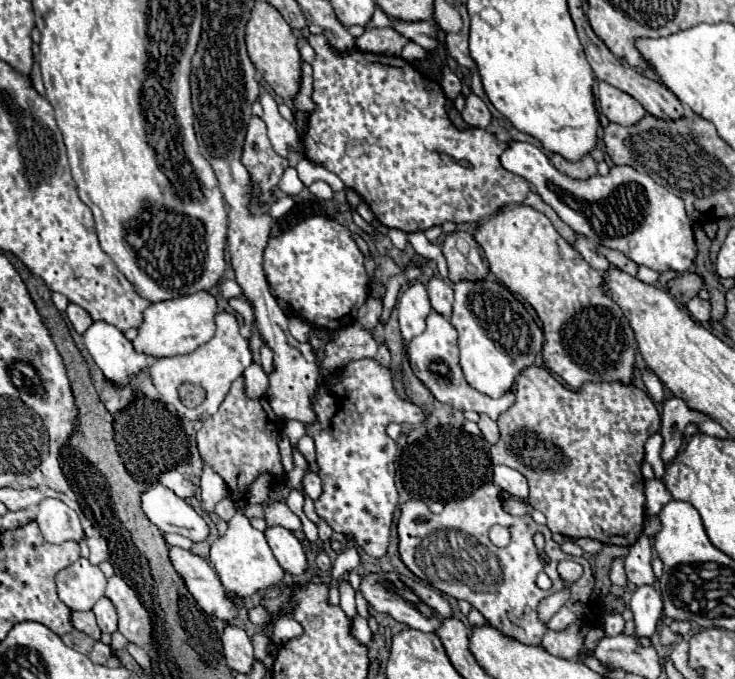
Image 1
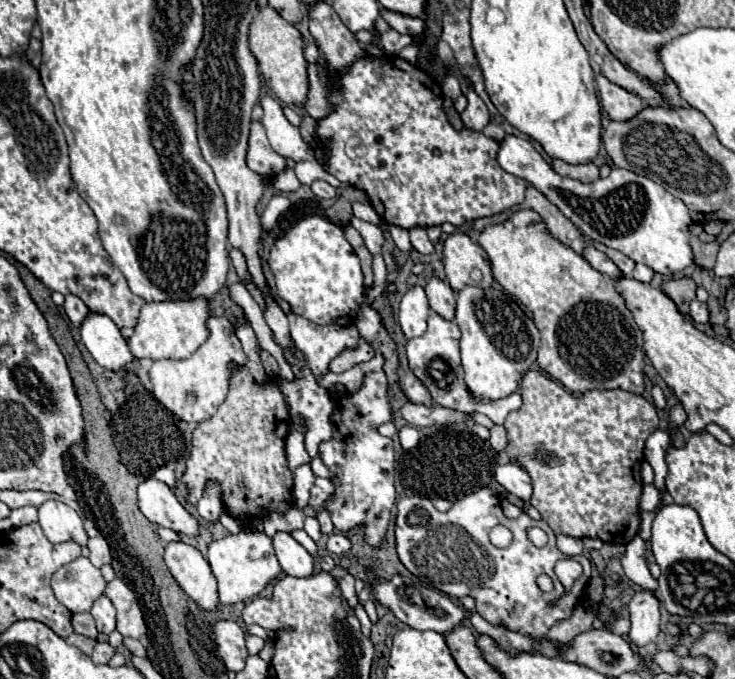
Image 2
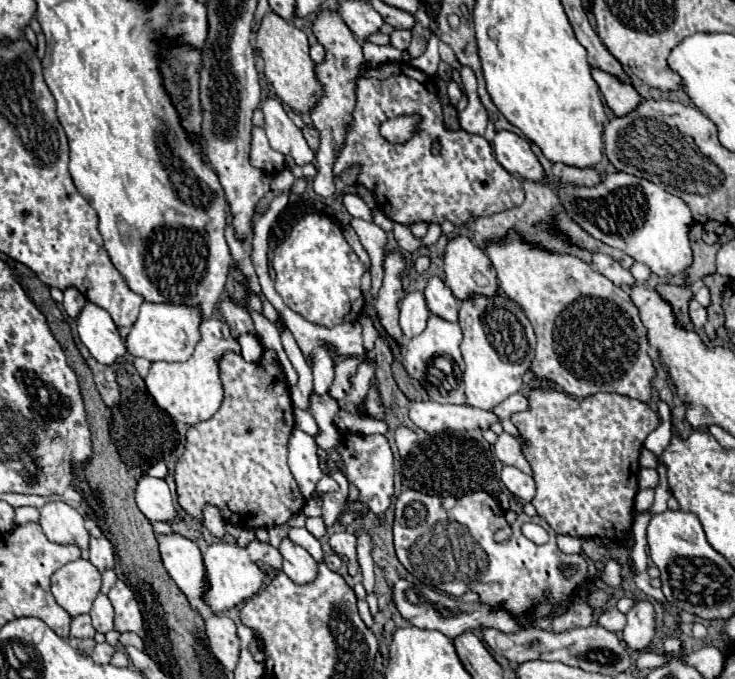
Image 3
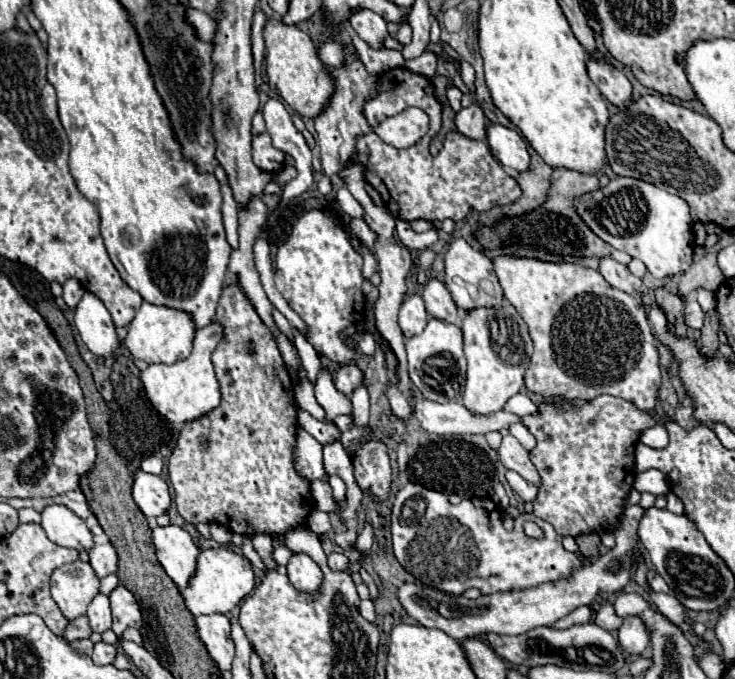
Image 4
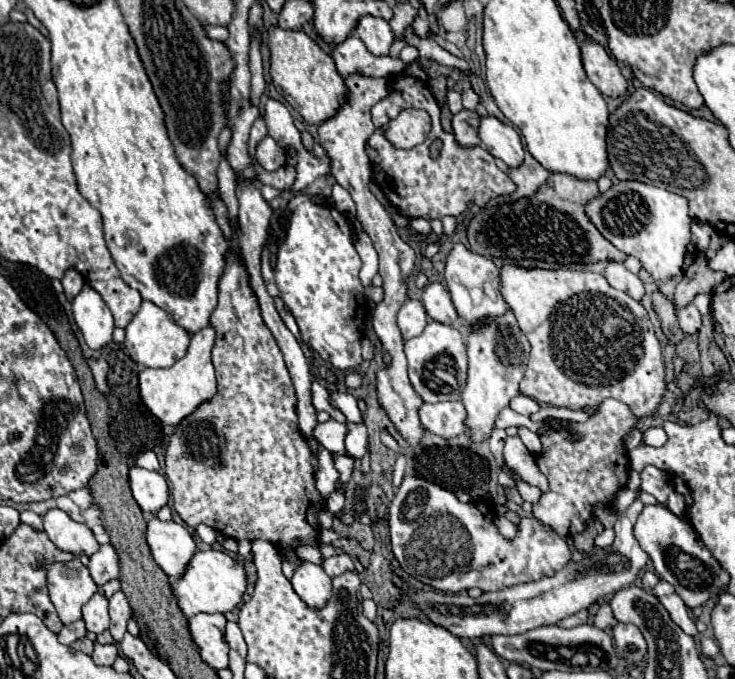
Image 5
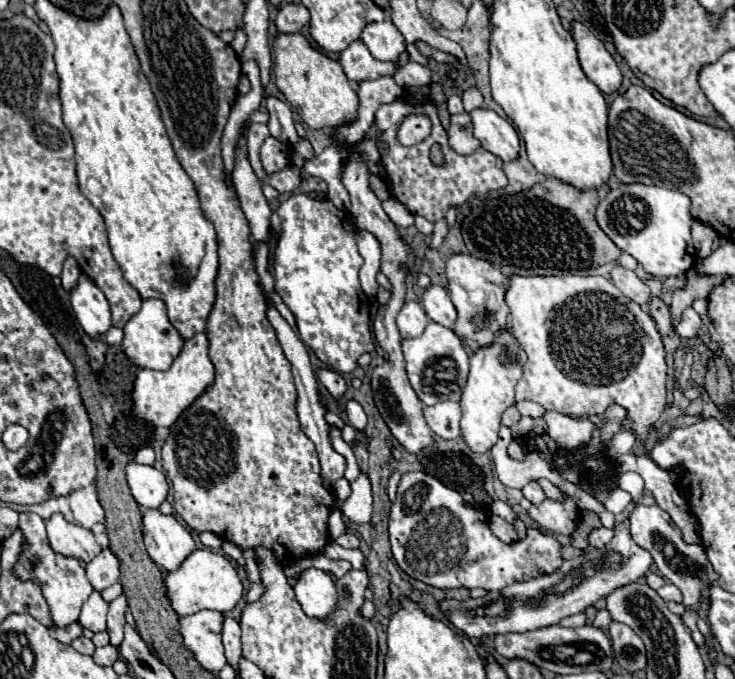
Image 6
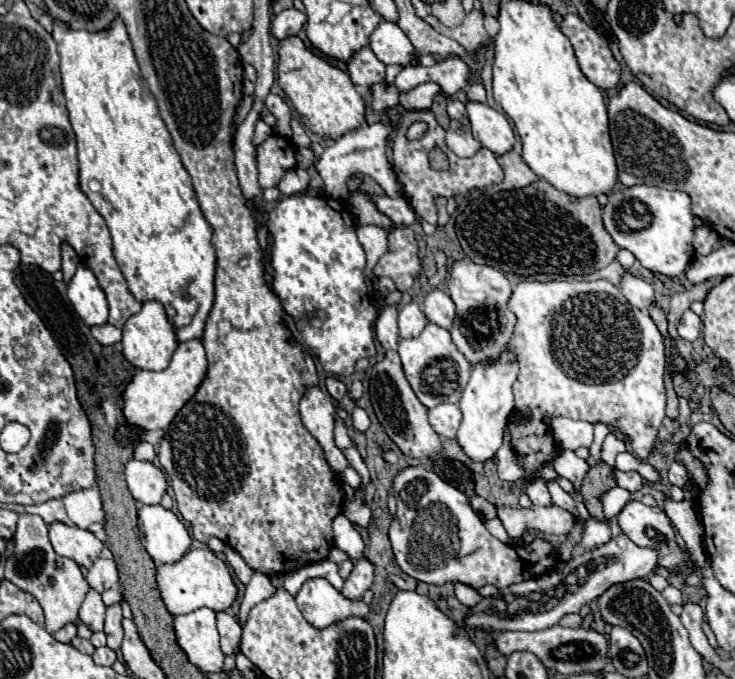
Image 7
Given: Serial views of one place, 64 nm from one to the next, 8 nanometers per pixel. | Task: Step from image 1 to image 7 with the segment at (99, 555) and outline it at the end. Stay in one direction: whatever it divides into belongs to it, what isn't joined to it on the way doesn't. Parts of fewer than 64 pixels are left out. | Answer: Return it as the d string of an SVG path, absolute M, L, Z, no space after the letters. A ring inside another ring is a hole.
M98 558L92 568L88 570L88 576L86 576L90 588L94 588L96 592L104 592L108 588L114 588L118 586L118 570L116 570L116 562L112 558Z

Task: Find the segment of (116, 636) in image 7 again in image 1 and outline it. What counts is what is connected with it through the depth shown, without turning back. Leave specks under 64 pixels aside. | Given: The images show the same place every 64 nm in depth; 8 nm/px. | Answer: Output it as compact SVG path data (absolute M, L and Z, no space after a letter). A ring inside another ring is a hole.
M108 578L106 598L112 600L118 612L118 632L124 634L130 642L144 646L152 636L152 622L148 618L146 608L140 604L134 590L120 578Z

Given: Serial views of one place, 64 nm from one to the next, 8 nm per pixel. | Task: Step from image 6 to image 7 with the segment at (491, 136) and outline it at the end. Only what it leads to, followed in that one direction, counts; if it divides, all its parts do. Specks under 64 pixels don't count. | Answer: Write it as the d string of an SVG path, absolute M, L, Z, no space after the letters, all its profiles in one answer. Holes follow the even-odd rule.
M466 102L468 120L472 124L472 134L494 154L506 154L514 146L514 130L504 114L482 102Z

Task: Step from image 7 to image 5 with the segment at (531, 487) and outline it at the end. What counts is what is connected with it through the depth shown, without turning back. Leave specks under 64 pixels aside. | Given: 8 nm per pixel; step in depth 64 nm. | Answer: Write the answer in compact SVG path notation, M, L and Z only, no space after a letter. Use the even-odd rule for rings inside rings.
M518 480L518 492L520 492L520 496L522 496L526 502L530 502L530 504L538 502L540 496L542 496L542 492L540 492L536 486L530 486L530 484L526 484L524 480Z

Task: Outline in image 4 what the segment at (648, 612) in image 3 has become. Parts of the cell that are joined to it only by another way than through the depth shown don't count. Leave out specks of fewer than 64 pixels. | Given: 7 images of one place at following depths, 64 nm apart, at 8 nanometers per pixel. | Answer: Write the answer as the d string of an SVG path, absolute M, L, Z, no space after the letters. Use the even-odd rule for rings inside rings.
M630 616L618 628L618 644L630 656L640 656L650 642L644 622L638 616Z

